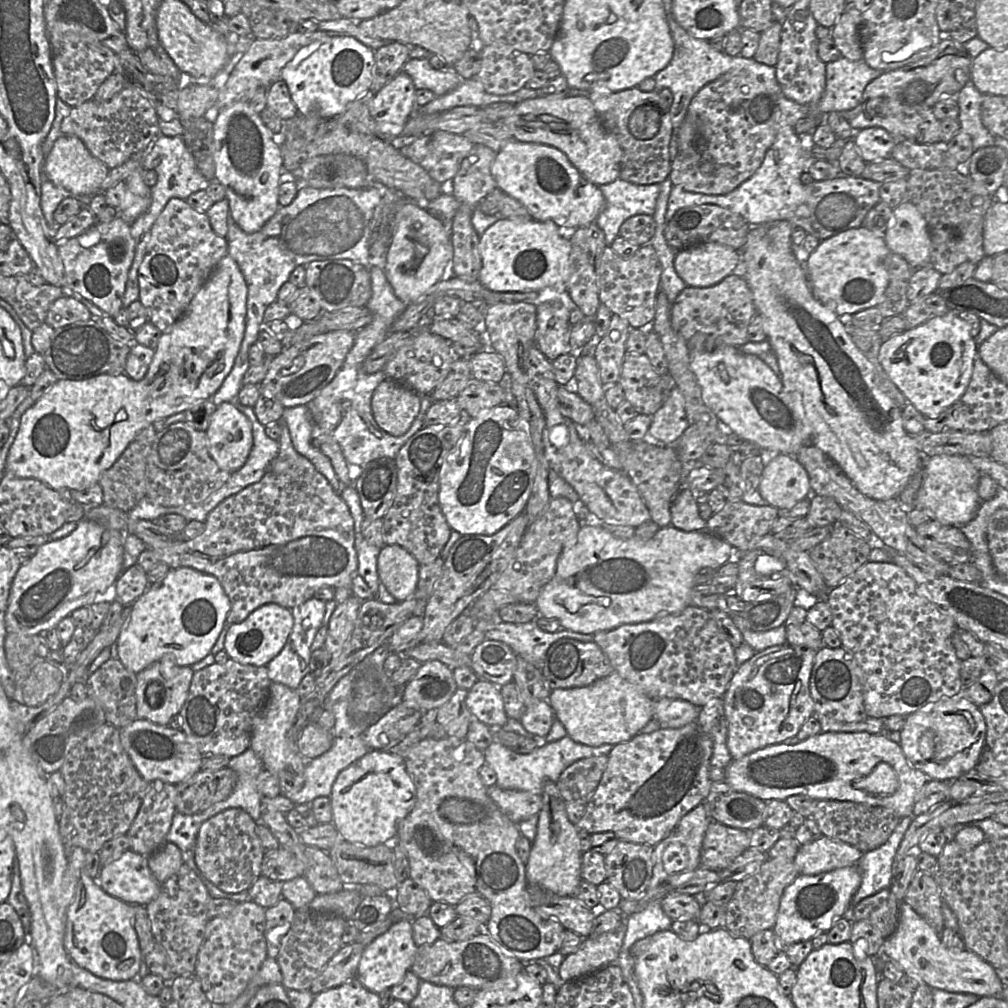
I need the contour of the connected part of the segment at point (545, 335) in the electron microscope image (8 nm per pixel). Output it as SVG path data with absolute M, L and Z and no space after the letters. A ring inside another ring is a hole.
M567 290L557 298L537 305L535 344L548 360L553 361L561 354L571 354L576 358L581 355L581 350L572 350L569 343L571 330L569 315L576 307Z

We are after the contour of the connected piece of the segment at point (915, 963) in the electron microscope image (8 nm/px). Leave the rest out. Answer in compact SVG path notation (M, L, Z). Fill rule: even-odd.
M903 901L899 905L896 930L884 940L881 954L887 960L899 965L904 974L915 978L920 984L925 984L931 989L973 994L982 998L999 997L1004 987L994 967L966 949L946 948L940 940L940 935Z

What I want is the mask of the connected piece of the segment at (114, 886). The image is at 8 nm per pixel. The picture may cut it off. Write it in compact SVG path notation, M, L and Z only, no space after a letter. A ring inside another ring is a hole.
M131 849L103 866L98 881L109 895L129 904L146 906L160 891L160 884L148 866L148 856Z

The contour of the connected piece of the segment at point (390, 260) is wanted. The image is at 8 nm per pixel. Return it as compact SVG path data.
M405 201L396 216L396 225L387 251L384 273L395 296L406 305L416 302L429 288L441 279L452 275L453 248L450 222L432 215L426 204Z

